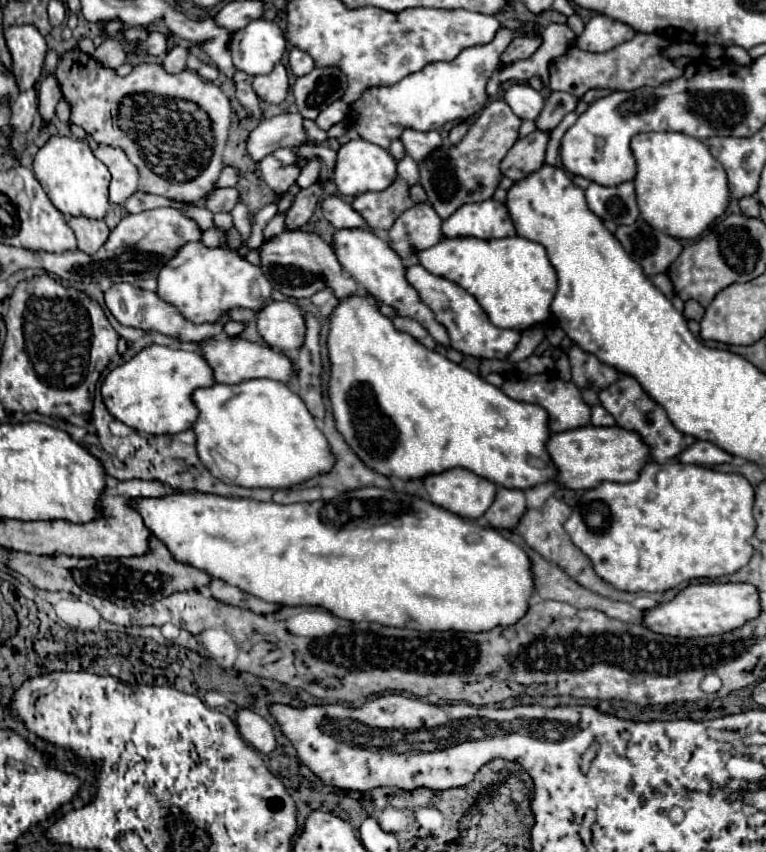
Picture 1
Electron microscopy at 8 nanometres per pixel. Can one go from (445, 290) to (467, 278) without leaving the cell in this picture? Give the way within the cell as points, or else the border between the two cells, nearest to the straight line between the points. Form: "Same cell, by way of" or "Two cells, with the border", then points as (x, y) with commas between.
Two cells, with the border (434, 275), (446, 278), (450, 282), (455, 282), (474, 297)

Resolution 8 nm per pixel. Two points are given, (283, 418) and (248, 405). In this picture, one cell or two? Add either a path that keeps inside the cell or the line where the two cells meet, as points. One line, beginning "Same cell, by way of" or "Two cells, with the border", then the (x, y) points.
Same cell, by way of (266, 416)

